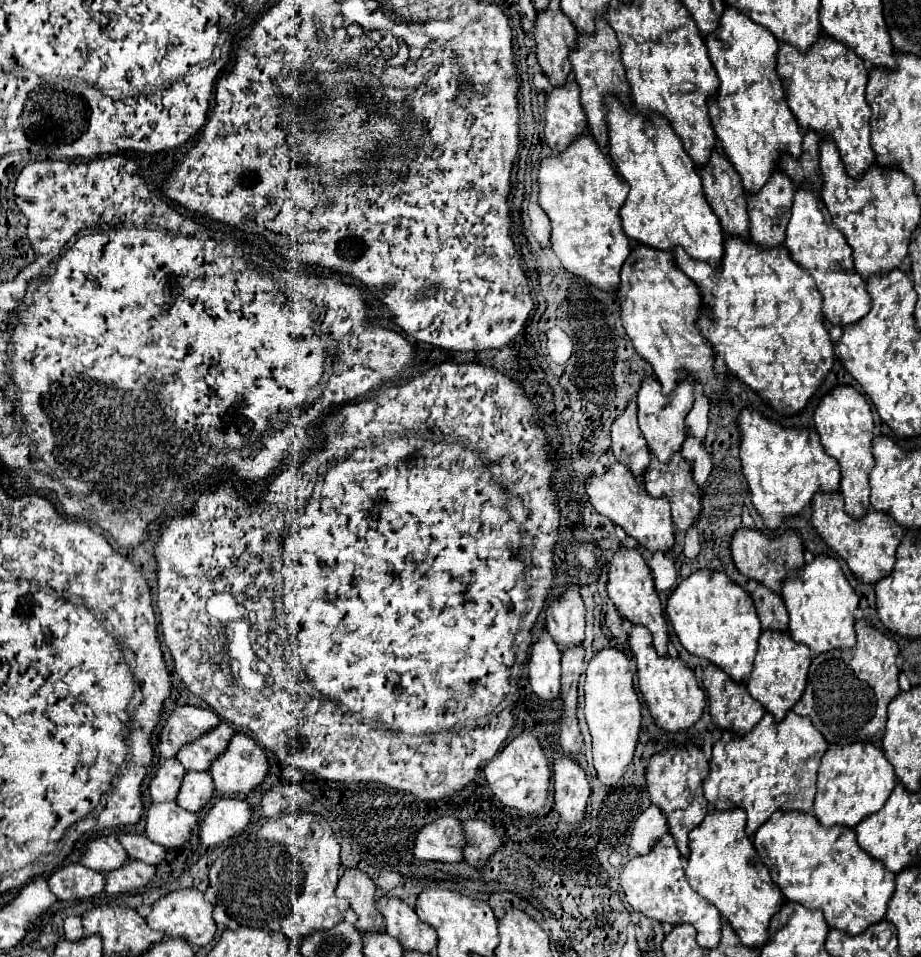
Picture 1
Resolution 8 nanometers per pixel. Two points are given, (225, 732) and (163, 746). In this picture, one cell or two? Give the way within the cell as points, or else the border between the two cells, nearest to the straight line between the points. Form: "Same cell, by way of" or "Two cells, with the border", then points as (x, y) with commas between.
Two cells, with the border (175, 757), (177, 751), (185, 743), (192, 742), (193, 739), (216, 727), (221, 721)

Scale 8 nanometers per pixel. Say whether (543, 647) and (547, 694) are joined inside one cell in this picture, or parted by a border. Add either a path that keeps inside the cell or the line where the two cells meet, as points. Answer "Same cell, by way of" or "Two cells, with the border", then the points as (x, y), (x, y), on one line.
Same cell, by way of (552, 669), (545, 692)

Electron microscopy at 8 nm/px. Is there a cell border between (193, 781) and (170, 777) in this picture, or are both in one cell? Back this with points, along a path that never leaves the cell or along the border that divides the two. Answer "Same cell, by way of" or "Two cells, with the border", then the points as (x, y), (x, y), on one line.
Two cells, with the border (175, 801), (177, 796), (177, 789), (180, 789), (181, 779), (183, 779), (184, 774), (187, 771)

